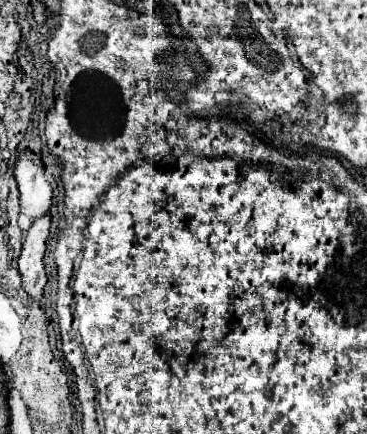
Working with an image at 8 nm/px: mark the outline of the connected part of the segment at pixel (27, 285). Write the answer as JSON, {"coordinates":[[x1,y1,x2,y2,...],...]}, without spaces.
{"coordinates":[[49,215,37,219,27,233,27,239,23,243,23,251,19,257,19,273,23,277,23,289,35,301,43,299,43,287,47,283,43,253,45,253,45,241,49,237,49,227,51,227]]}

